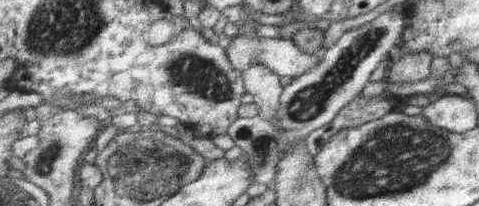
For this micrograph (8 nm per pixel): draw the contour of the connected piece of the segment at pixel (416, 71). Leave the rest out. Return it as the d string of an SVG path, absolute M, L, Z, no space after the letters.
M401 49L399 61L389 63L386 80L392 83L414 83L430 78L434 55L430 52L408 52Z

